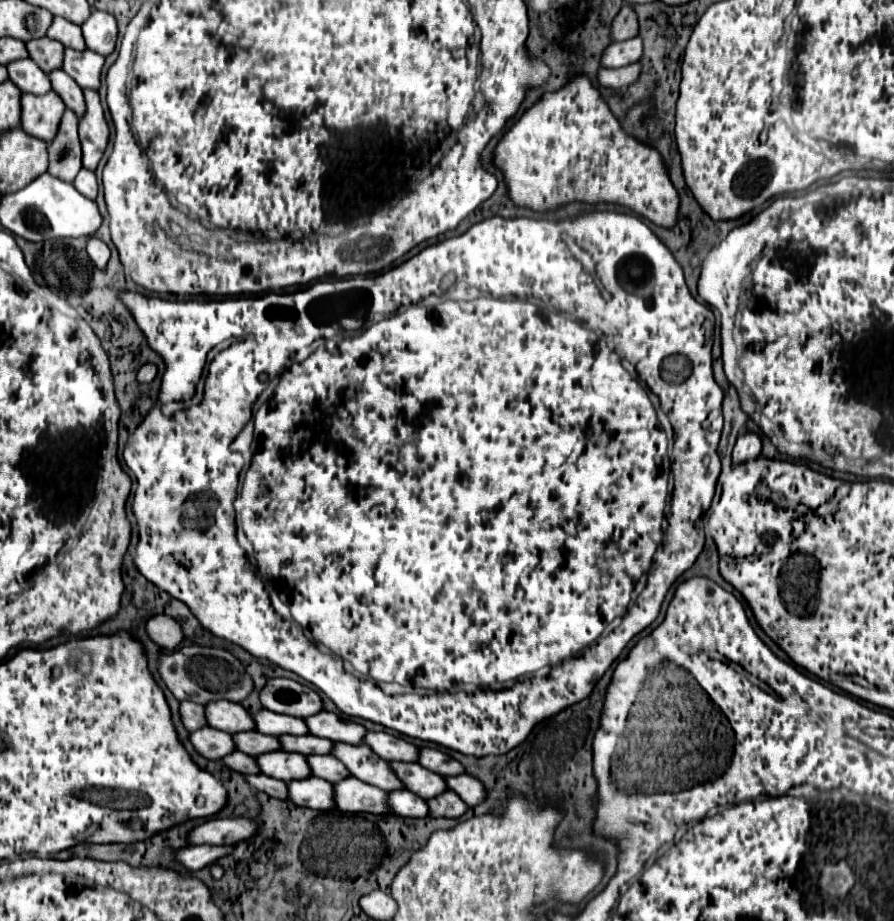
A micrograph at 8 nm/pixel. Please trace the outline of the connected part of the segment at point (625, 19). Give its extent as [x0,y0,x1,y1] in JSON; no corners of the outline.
[610,4,638,42]

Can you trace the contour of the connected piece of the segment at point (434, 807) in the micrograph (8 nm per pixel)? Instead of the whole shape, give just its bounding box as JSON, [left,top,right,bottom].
[426,790,468,818]

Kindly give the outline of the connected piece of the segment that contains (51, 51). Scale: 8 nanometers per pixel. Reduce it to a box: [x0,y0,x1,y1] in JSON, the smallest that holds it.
[26,36,62,72]

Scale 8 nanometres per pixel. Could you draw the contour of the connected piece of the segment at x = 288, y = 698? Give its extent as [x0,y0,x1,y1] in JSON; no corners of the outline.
[260,678,322,718]

